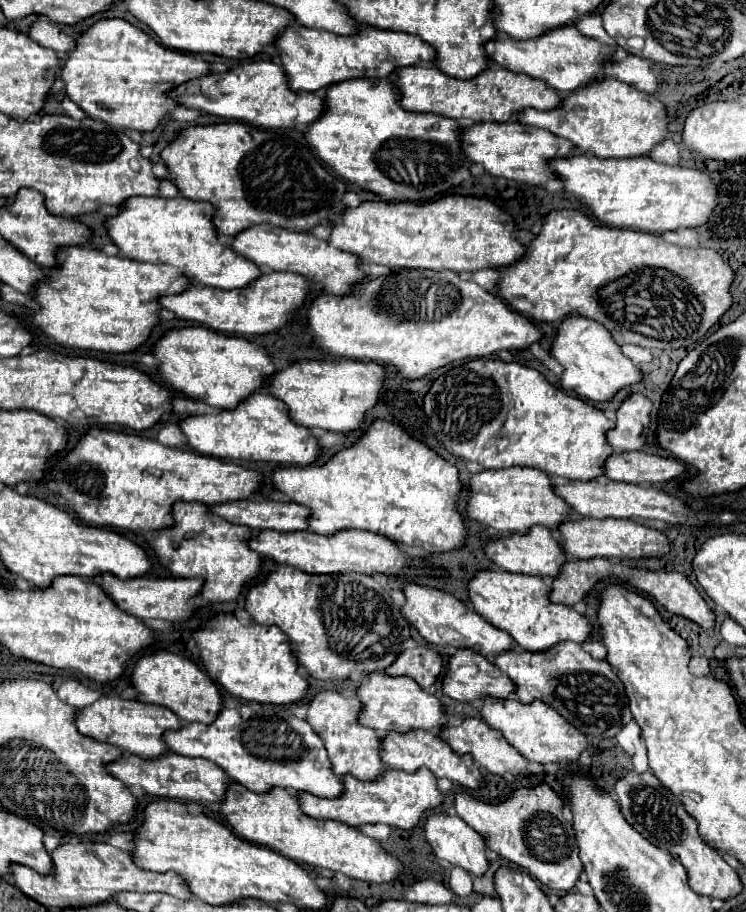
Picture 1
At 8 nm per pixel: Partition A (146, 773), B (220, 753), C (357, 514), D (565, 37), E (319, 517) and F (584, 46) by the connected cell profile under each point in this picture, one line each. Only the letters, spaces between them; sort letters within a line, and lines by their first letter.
A
B
C E
D F

